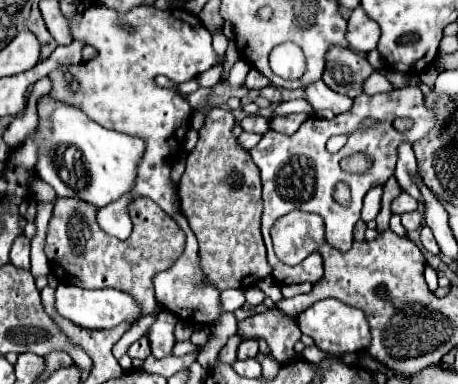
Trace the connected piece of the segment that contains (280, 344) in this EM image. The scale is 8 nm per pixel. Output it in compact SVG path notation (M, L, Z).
M267 310L239 322L237 334L241 338L263 338L269 344L273 358L279 364L285 364L287 358L295 354L293 344L299 340L301 330L297 328L297 322L289 320L281 310Z

